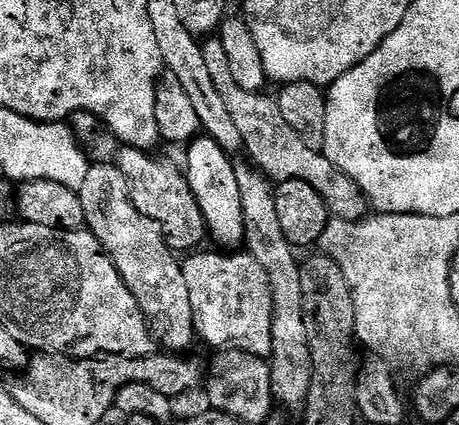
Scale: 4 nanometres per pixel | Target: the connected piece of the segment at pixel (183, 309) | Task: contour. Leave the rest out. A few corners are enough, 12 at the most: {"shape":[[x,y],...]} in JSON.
{"shape":[[114,163],[78,192],[157,346],[197,340],[183,264]]}

